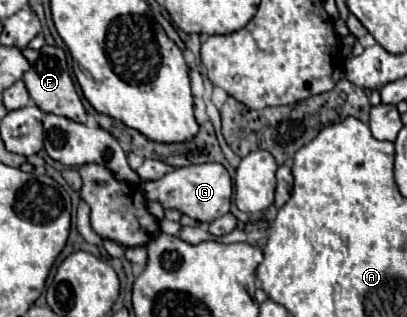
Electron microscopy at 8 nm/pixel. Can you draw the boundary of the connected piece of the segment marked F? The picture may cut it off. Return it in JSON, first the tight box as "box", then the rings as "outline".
{"box":[24,45,86,123],"outline":[[[44,45],[40,51],[32,51],[32,49],[24,49],[24,55],[30,61],[30,69],[28,73],[24,73],[24,83],[26,89],[30,93],[30,97],[34,99],[34,103],[46,111],[46,113],[54,113],[54,115],[64,115],[72,121],[78,123],[86,123],[86,109],[76,93],[76,87],[72,83],[70,71],[68,71],[68,61],[66,61],[66,53],[58,47],[50,47]]]}

